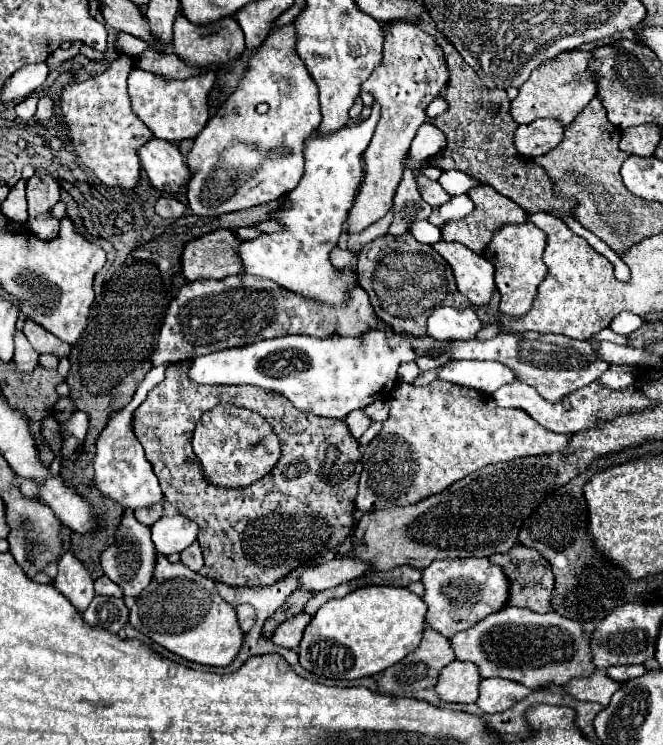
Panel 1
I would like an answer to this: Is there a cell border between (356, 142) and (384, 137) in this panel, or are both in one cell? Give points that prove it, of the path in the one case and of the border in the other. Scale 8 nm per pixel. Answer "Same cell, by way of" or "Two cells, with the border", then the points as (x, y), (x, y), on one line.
Two cells, with the border (355, 197), (358, 195), (364, 179), (362, 156), (365, 154), (375, 134), (377, 123), (381, 118), (381, 106), (375, 100)

